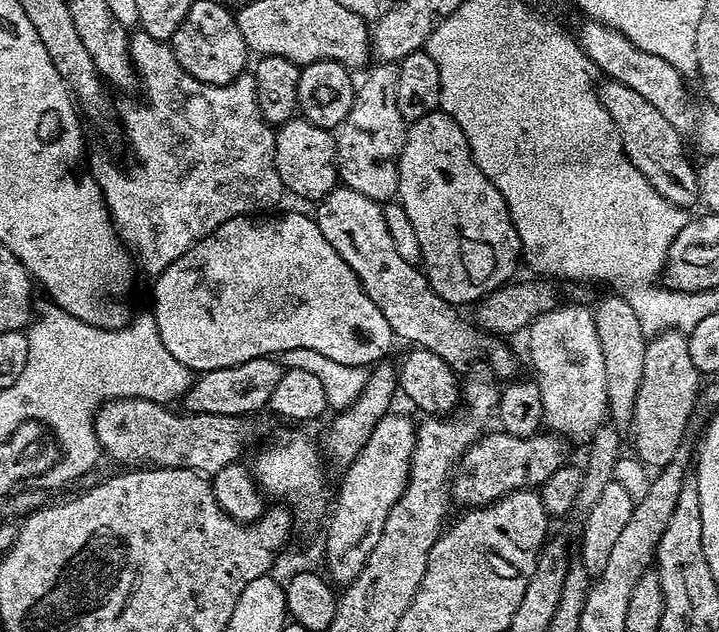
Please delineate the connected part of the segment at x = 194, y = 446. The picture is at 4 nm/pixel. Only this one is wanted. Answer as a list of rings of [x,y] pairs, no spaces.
[[[118,398],[117,400],[105,400],[96,411],[96,421],[94,422],[94,430],[96,431],[96,443],[101,449],[104,448],[116,460],[122,460],[126,466],[151,466],[153,468],[185,468],[186,470],[194,470],[201,474],[211,474],[222,470],[226,466],[241,459],[240,451],[247,444],[252,444],[256,440],[256,424],[252,416],[219,416],[218,414],[206,414],[205,412],[189,412],[187,410],[179,410],[180,412],[171,412],[168,404],[159,404],[153,400],[146,398]]]

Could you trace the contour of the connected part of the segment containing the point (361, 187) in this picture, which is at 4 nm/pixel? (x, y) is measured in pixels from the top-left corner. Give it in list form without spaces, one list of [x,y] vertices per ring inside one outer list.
[[[380,62],[375,66],[363,73],[364,81],[356,84],[356,101],[350,106],[350,114],[334,130],[336,171],[343,187],[358,190],[358,194],[366,194],[371,200],[388,202],[400,191],[398,165],[408,137],[408,124],[398,114],[397,65]]]

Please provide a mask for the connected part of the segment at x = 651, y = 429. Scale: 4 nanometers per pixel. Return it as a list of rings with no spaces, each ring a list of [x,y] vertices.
[[[680,330],[660,332],[651,337],[646,346],[646,362],[642,362],[642,386],[638,386],[638,398],[634,402],[634,418],[630,425],[632,444],[640,455],[641,465],[649,469],[659,470],[678,454],[680,447],[685,445],[684,435],[688,432],[688,423],[692,420],[692,411],[697,411],[698,397],[702,387],[702,373],[694,366],[690,358],[690,346],[687,335]]]

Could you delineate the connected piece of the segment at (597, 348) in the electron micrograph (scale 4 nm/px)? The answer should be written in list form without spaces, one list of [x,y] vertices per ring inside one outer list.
[[[561,303],[546,314],[542,314],[528,325],[526,329],[526,337],[528,336],[528,356],[532,359],[532,368],[536,371],[534,373],[534,379],[536,385],[540,387],[540,393],[542,394],[542,410],[544,411],[543,427],[549,433],[555,434],[565,441],[581,440],[581,442],[587,442],[591,440],[592,435],[609,419],[608,399],[606,398],[606,358],[602,358],[602,345],[598,342],[598,326],[594,326],[592,308],[588,306],[583,308],[580,304],[563,304]]]

